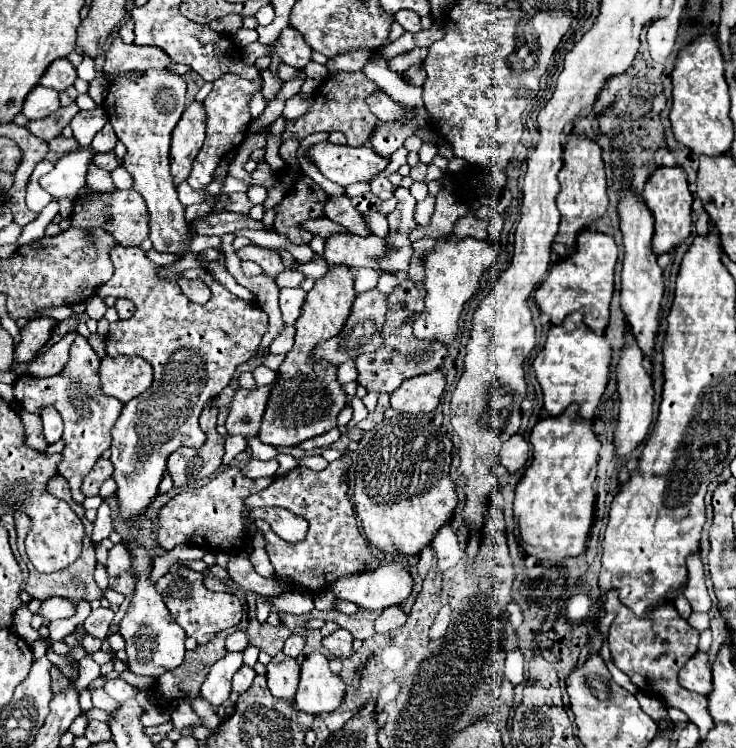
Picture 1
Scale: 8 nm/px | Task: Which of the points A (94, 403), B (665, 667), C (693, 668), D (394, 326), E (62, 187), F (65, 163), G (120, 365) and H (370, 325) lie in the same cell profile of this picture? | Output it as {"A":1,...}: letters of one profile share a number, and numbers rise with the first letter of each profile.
{"A":1,"B":2,"C":3,"D":4,"E":5,"F":5,"G":6,"H":7}

